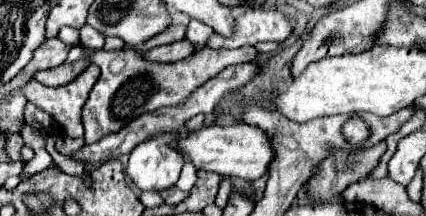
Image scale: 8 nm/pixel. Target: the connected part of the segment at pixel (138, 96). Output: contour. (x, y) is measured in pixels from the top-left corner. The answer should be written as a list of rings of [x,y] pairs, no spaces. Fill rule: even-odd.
[[[81,44],[72,47],[65,60],[65,64],[76,62],[80,59],[88,59],[91,64],[100,67],[100,79],[96,81],[90,101],[84,105],[84,141],[96,143],[100,137],[106,137],[108,133],[116,133],[116,129],[122,129],[138,117],[144,111],[156,111],[166,105],[178,105],[192,89],[200,87],[208,77],[214,77],[222,69],[238,63],[250,63],[256,59],[254,47],[238,47],[238,49],[200,49],[194,51],[190,57],[176,61],[176,63],[158,63],[148,61],[144,55],[136,49],[118,49],[118,51],[98,51],[96,55],[89,56],[84,52]]]

